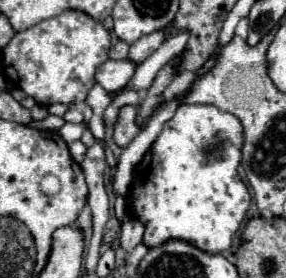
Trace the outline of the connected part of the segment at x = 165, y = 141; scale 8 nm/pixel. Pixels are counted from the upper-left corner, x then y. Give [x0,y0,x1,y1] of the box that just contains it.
[128,103,250,253]

